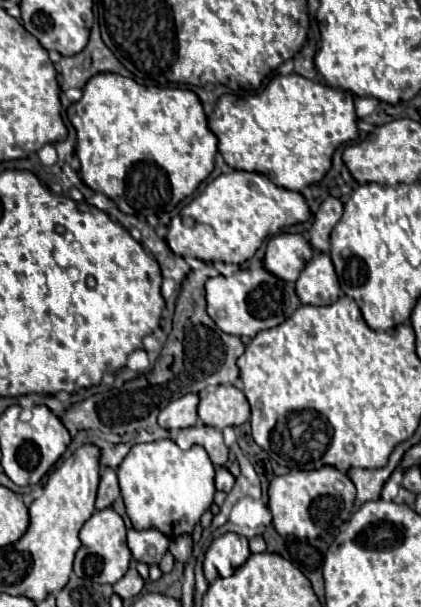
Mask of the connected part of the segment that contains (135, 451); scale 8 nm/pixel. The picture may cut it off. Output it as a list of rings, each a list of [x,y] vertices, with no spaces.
[[[172,439],[134,445],[128,457],[118,467],[120,491],[124,497],[126,513],[134,529],[154,527],[168,535],[192,533],[202,513],[212,505],[214,497],[214,465],[204,447],[194,445],[182,451]]]

